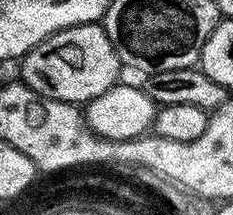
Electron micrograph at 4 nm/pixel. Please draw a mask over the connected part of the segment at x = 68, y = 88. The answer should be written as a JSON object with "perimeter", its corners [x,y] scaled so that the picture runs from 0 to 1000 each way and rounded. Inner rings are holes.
{"perimeter":[[[442,107],[300,112],[288,130],[219,149],[189,186],[155,191],[82,284],[86,353],[150,428],[232,456],[283,493],[369,493],[421,437],[455,437],[519,367],[524,302]]]}

